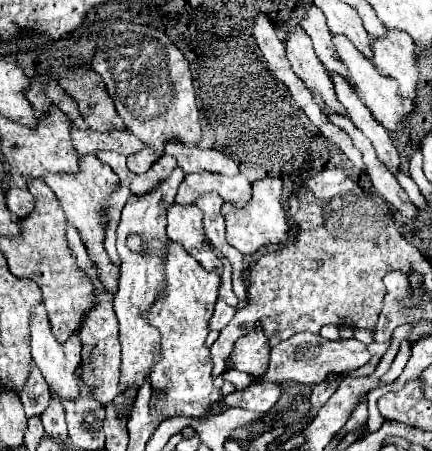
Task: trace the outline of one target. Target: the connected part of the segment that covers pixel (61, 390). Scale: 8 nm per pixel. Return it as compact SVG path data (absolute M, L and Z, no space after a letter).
M39 304L37 310L35 310L35 318L31 322L31 354L33 354L33 360L35 360L37 368L41 370L43 378L47 380L49 390L53 394L57 394L59 398L75 400L81 394L81 388L79 388L79 382L77 382L77 376L75 376L75 370L77 370L79 362L81 362L79 352L81 352L81 340L79 338L69 338L69 342L65 342L65 346L61 346L53 338L45 308L43 308L43 304Z

